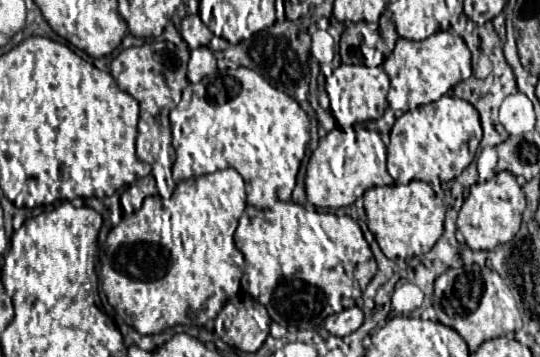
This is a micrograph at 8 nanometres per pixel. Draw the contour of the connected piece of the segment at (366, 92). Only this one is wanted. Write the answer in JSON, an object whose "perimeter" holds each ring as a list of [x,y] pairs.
{"perimeter":[[[353,66],[351,80],[347,80],[345,90],[349,92],[351,114],[357,118],[357,122],[381,118],[389,106],[385,100],[389,90],[389,76],[381,66]]]}

